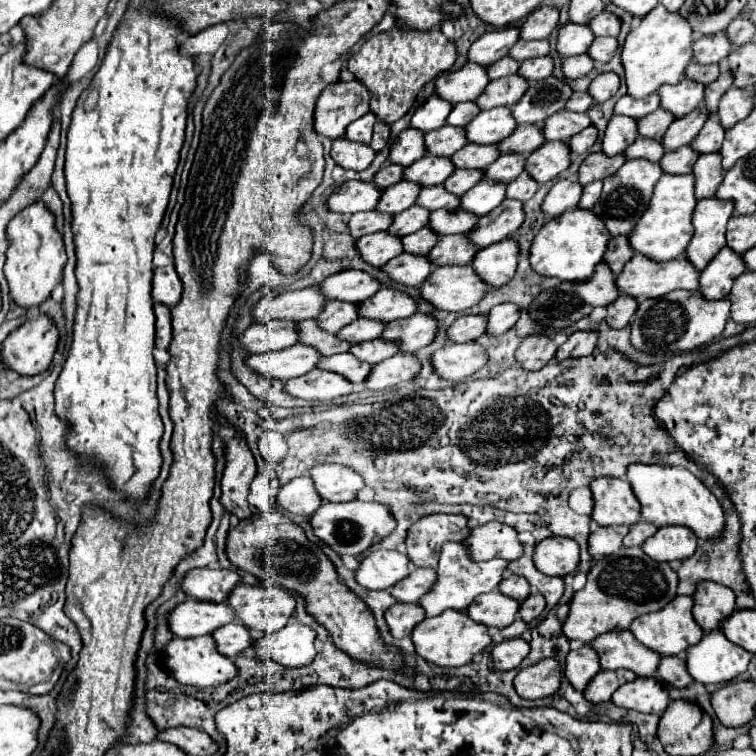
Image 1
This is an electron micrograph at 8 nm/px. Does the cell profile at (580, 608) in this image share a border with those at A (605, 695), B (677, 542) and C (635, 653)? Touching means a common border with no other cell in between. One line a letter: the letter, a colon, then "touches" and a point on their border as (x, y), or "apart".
A: apart
B: touches (654, 559)
C: touches (608, 631)

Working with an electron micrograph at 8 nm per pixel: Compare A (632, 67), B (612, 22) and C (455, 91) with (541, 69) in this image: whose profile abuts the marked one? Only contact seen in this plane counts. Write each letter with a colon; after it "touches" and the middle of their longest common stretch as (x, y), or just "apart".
A: apart
B: apart
C: apart

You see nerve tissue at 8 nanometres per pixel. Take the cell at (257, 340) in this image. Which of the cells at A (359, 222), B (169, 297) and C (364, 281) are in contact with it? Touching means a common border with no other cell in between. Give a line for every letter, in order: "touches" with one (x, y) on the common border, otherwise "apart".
A: apart
B: apart
C: apart

